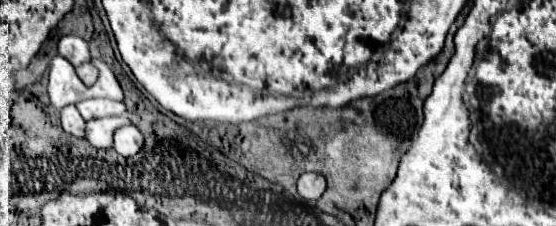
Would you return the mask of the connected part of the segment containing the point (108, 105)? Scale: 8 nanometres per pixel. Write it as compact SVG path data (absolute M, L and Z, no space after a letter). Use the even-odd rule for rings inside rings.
M91 98L91 100L85 100L85 102L77 102L75 104L79 114L85 118L85 120L91 120L91 118L107 118L107 116L127 116L127 109L123 102L115 100L107 100L107 98Z

